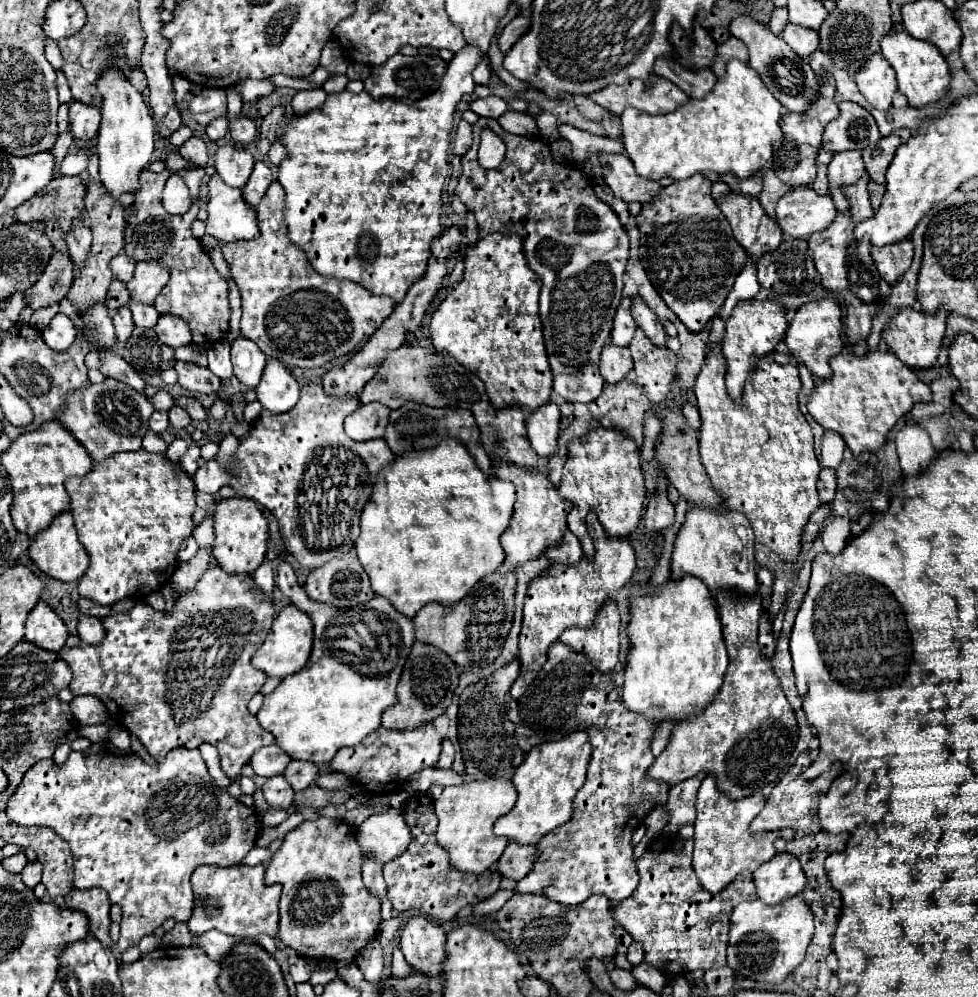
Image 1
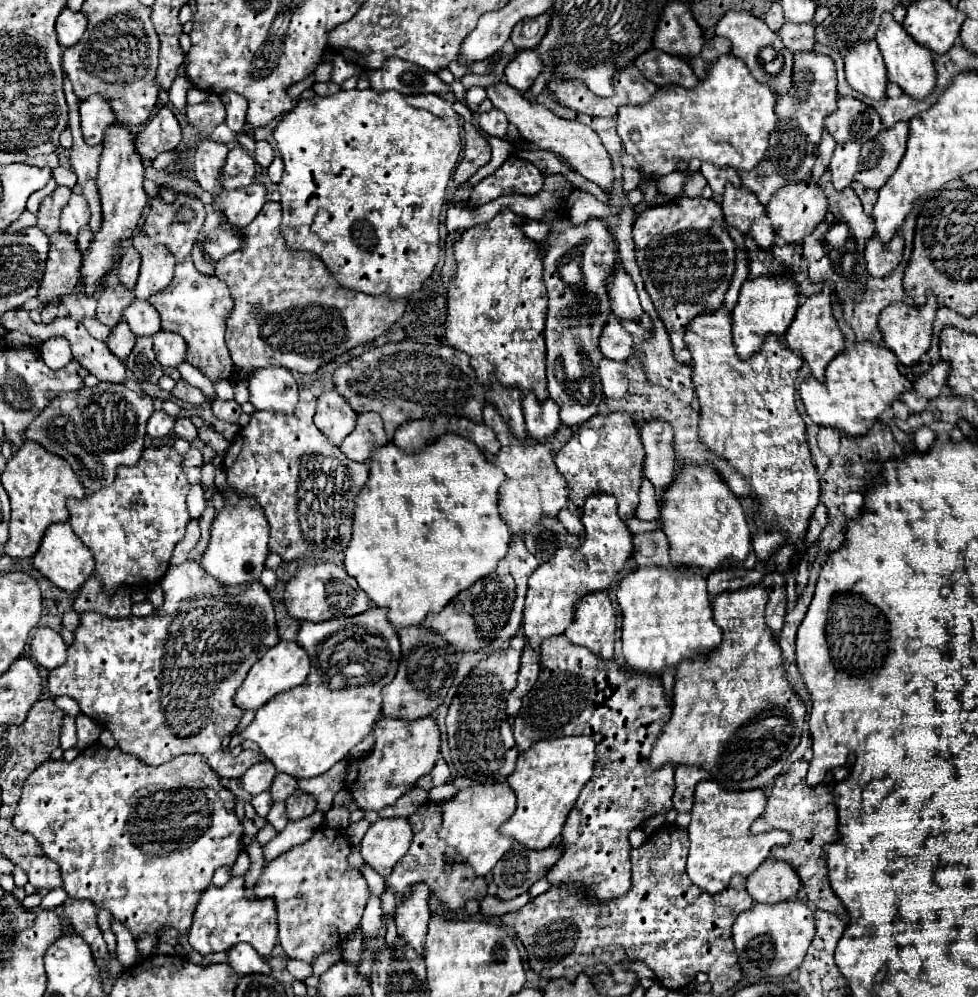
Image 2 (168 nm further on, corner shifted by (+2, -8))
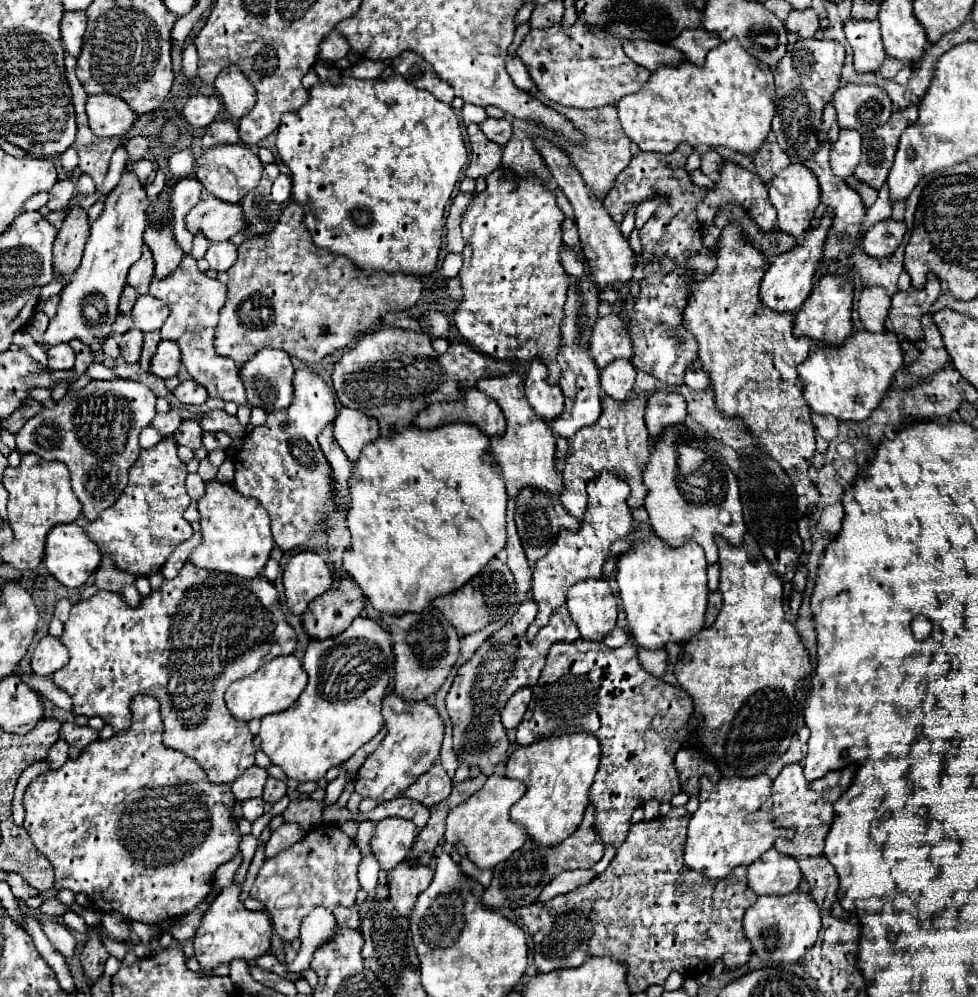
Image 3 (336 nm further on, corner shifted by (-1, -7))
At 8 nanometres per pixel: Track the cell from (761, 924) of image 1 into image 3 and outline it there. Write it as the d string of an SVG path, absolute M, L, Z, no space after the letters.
M789 893L789 895L771 895L759 897L755 905L745 911L743 931L755 951L761 951L761 961L773 963L773 949L779 949L779 963L795 963L799 961L817 941L817 933L821 929L819 907L813 903L809 893Z

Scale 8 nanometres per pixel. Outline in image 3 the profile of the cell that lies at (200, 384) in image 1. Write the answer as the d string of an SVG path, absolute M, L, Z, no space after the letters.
M181 381L181 385L173 391L173 395L181 401L181 403L189 403L189 405L201 405L207 399L205 389L201 389L201 385L197 385L197 381Z

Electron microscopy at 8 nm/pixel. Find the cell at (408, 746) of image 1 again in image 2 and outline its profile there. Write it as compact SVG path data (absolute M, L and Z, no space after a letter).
M386 718L374 724L374 746L362 758L350 760L346 772L346 788L354 796L354 802L362 810L382 810L392 806L400 796L404 796L410 788L414 788L416 780L426 776L438 756L440 756L440 730L434 718L418 718L418 720L402 720L402 718Z

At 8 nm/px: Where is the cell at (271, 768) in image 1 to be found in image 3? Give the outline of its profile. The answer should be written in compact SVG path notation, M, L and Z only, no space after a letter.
M253 765L243 775L237 777L237 781L231 785L231 791L233 791L237 801L261 797L267 779L269 779L267 771L263 767L259 767L259 765Z

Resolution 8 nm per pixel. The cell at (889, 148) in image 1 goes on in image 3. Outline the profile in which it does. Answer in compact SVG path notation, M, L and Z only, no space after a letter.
M911 105L909 109L893 113L885 125L863 135L863 157L859 167L855 169L855 177L871 185L873 189L881 189L893 167L893 157L901 133L915 121L917 121L917 107Z

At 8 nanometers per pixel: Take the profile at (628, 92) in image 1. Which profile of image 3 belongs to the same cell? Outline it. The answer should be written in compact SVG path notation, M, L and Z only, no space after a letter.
M583 21L563 29L553 25L545 31L529 31L517 49L517 55L529 67L529 73L539 91L565 107L597 109L605 105L617 105L625 95L637 93L645 87L651 73L629 61L623 53L621 39L609 33L593 33Z

